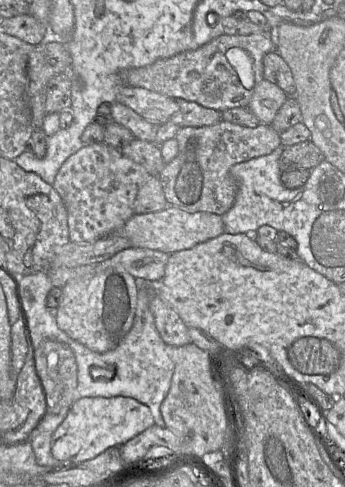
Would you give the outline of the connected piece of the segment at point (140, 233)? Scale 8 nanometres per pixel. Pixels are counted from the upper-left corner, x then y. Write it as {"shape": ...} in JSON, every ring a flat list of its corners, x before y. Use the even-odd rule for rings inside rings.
{"shape":[[168,205,158,212,135,214,120,229,112,233,128,238,132,244,131,247,148,248,171,254,190,249,225,233,225,226,220,215,207,212,191,213]]}

